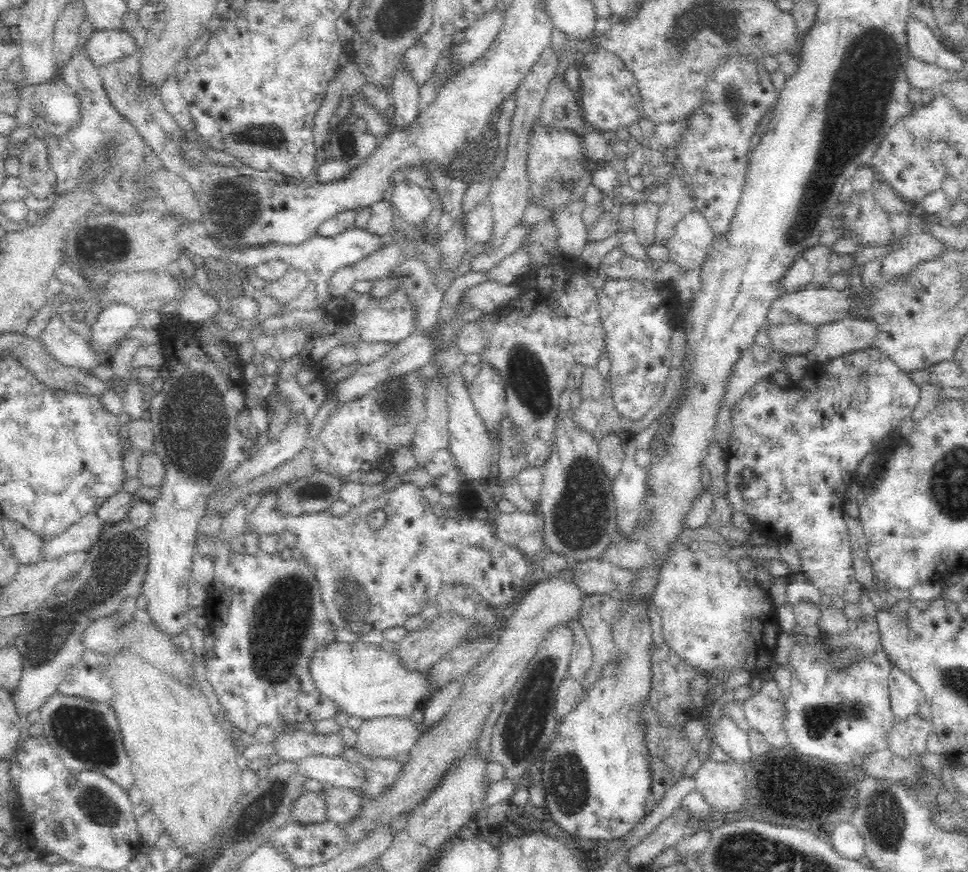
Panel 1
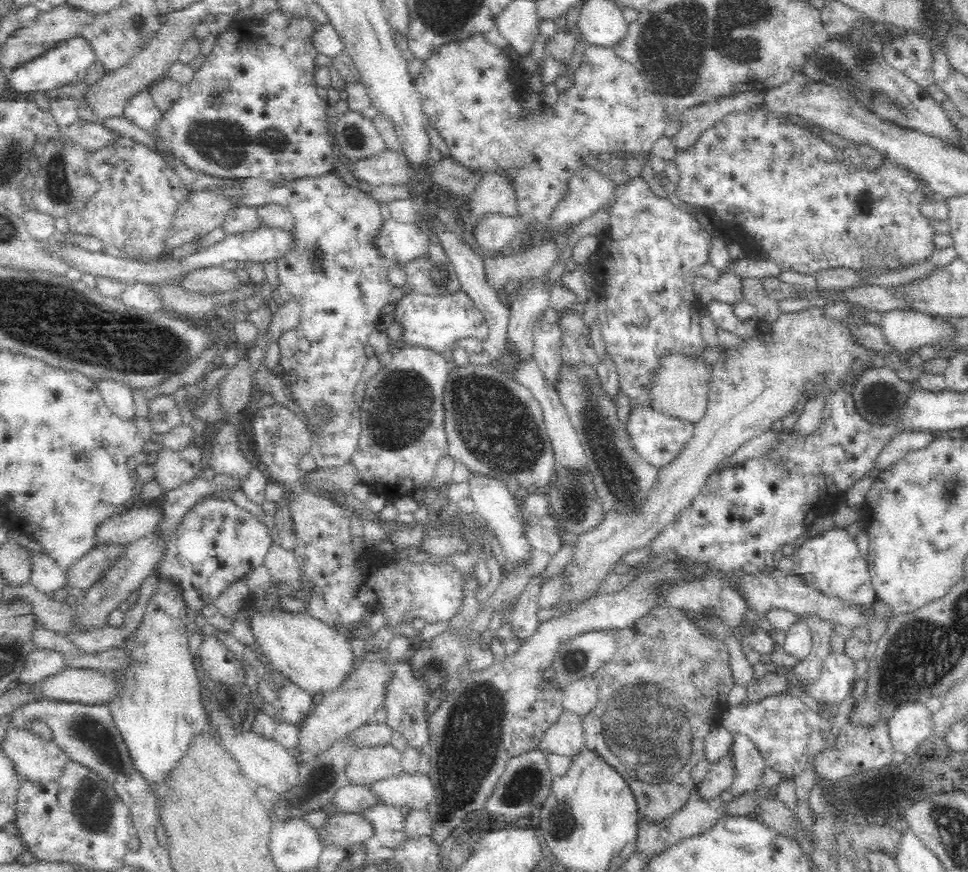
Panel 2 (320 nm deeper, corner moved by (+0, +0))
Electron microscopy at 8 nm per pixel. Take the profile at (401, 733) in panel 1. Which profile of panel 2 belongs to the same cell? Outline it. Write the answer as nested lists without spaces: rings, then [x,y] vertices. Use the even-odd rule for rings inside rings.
[[[391,742],[356,747],[347,764],[347,777],[352,785],[374,782],[380,778],[400,774],[400,752]]]

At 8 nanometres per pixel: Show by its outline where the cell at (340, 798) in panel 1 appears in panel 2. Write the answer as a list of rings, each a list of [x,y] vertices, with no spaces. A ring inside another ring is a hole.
[[[376,802],[364,810],[360,810],[360,817],[370,824],[373,837],[376,837],[382,846],[395,846],[406,842],[401,829],[404,815],[398,807]]]

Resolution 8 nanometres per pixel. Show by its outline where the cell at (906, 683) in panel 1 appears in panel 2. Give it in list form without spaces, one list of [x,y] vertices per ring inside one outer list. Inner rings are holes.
[[[909,699],[892,708],[887,717],[893,747],[898,752],[912,752],[928,736],[932,735],[929,703]]]

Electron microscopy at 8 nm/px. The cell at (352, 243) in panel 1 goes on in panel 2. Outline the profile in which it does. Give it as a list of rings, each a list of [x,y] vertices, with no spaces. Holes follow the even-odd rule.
[[[388,216],[380,224],[376,236],[372,236],[372,250],[392,262],[408,262],[414,256],[426,252],[430,243],[428,234],[420,230],[419,224],[398,223]]]

